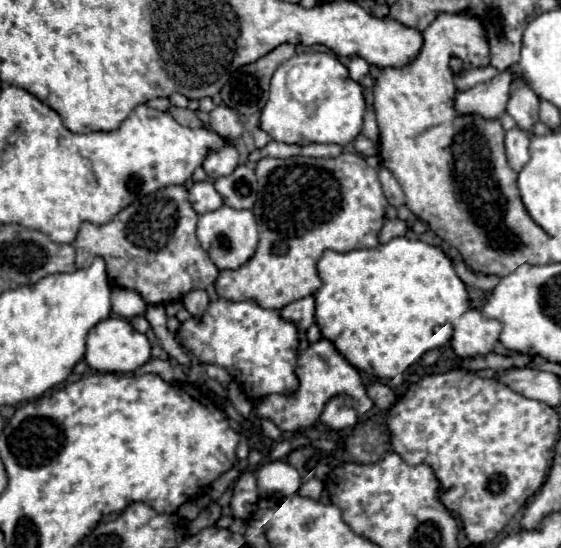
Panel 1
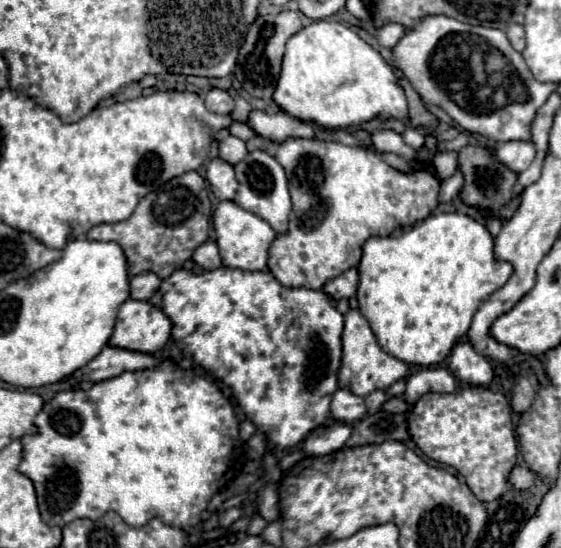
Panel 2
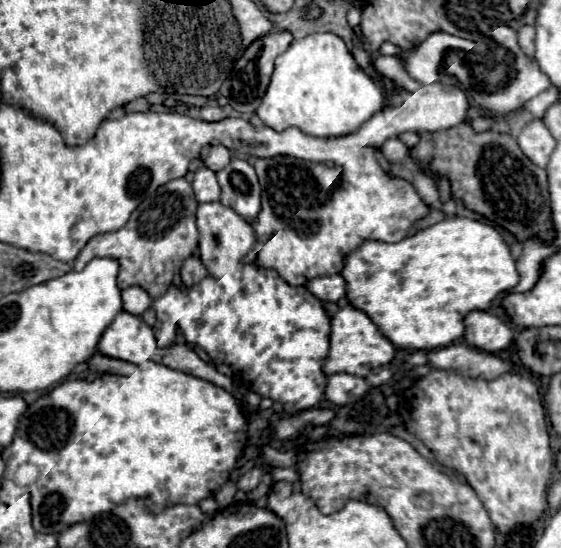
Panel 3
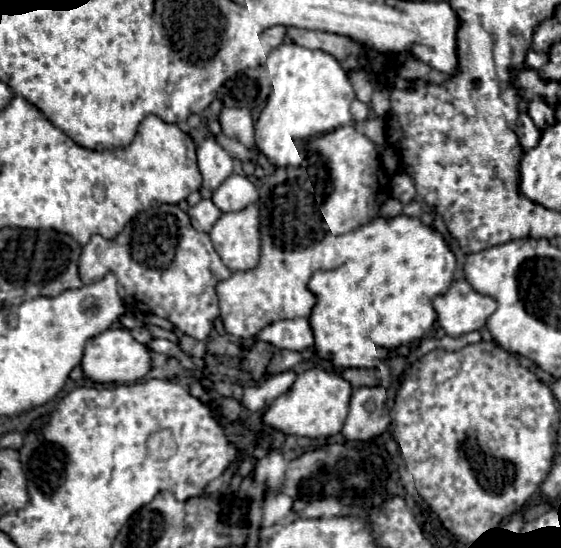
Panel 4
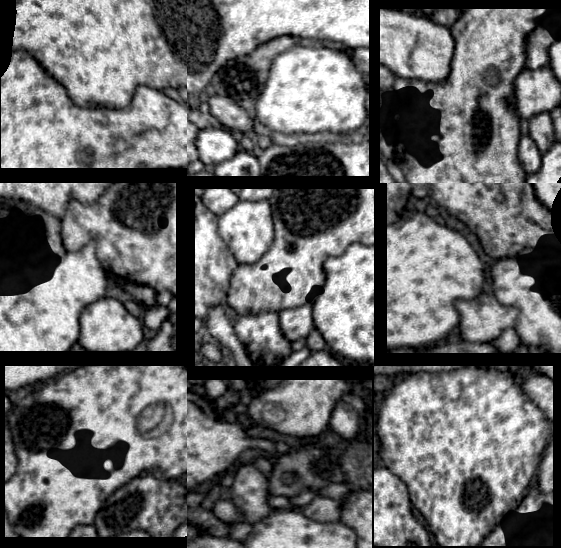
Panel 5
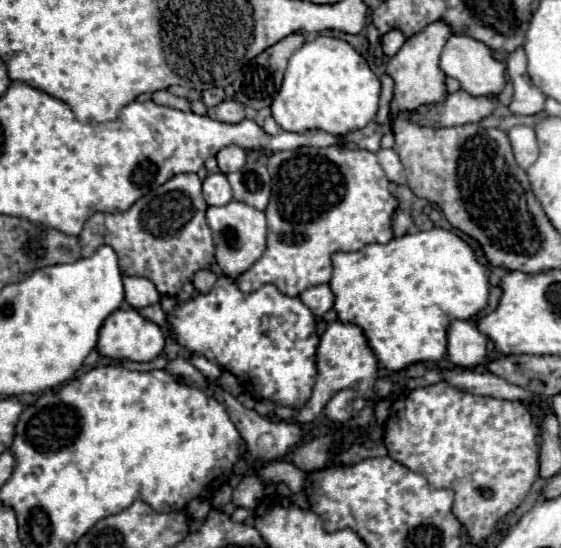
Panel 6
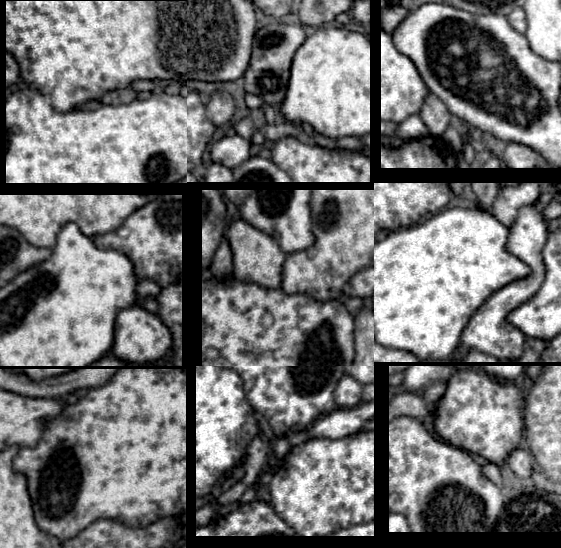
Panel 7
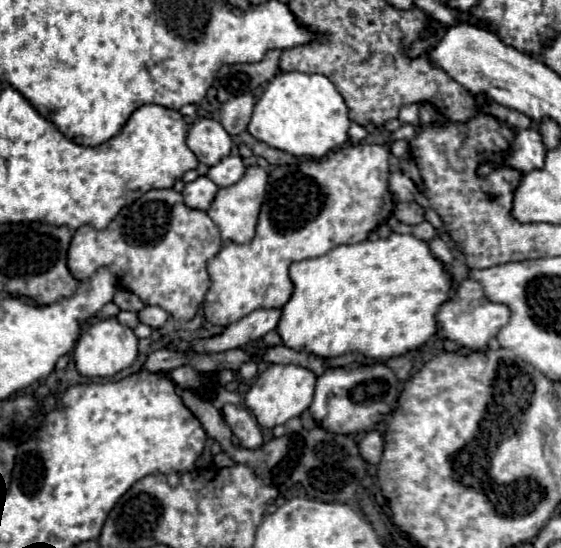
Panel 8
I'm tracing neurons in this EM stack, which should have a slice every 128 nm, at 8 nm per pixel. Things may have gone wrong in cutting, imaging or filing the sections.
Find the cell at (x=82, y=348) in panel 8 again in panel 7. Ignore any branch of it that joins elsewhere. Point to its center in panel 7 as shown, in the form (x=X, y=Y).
(x=141, y=338)

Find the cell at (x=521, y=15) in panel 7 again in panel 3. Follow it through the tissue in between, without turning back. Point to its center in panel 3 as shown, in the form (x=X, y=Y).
(x=526, y=34)

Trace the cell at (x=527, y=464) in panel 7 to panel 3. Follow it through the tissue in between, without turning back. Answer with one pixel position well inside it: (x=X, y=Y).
(x=559, y=494)

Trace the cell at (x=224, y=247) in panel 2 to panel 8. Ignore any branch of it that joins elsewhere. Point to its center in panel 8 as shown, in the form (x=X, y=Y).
(x=236, y=210)

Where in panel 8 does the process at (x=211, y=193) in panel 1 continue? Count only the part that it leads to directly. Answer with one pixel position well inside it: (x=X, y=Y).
(x=199, y=195)

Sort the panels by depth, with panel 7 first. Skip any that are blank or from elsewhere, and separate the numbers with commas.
7, 2, 3, 6, 1, 5, 4, 8

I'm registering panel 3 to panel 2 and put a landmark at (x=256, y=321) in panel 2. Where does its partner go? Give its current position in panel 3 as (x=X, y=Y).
(x=256, y=318)

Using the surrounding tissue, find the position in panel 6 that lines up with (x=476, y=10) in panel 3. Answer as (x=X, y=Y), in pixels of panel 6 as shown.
(x=485, y=3)

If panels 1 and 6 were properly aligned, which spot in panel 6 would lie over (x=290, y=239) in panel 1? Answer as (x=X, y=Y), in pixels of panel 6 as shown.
(x=298, y=232)

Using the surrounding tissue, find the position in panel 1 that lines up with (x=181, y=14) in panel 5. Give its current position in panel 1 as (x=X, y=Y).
(x=184, y=30)

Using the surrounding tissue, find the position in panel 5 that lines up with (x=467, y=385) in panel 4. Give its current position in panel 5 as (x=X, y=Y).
(x=464, y=398)

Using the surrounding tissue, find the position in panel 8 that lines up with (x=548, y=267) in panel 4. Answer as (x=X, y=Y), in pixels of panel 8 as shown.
(x=559, y=284)

